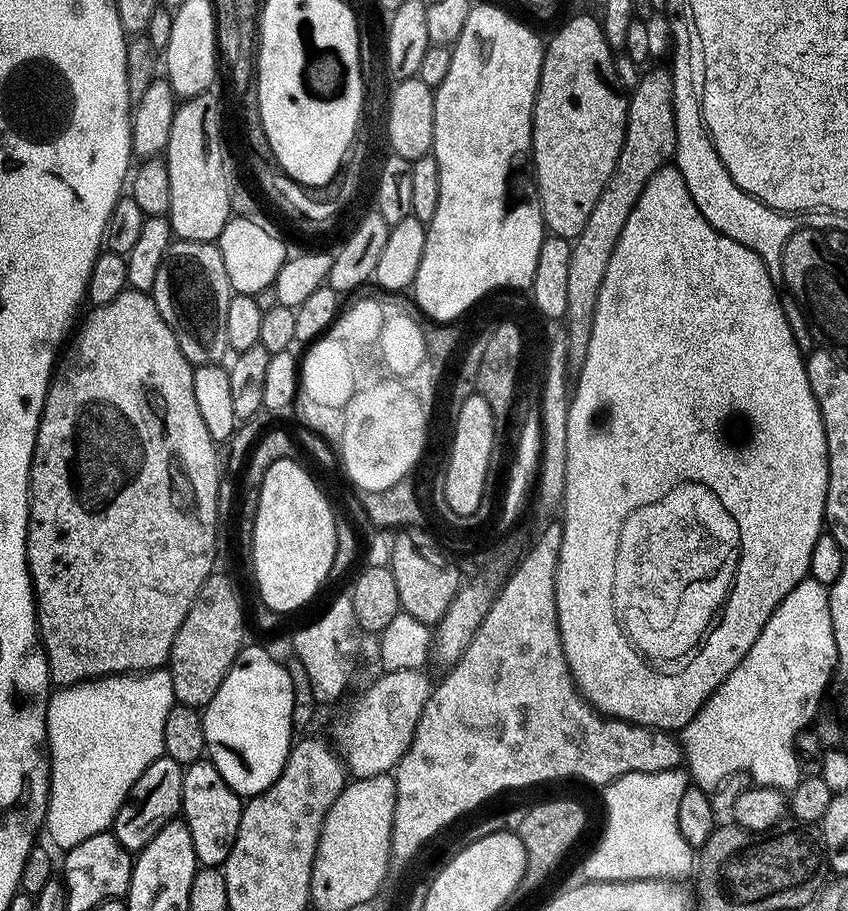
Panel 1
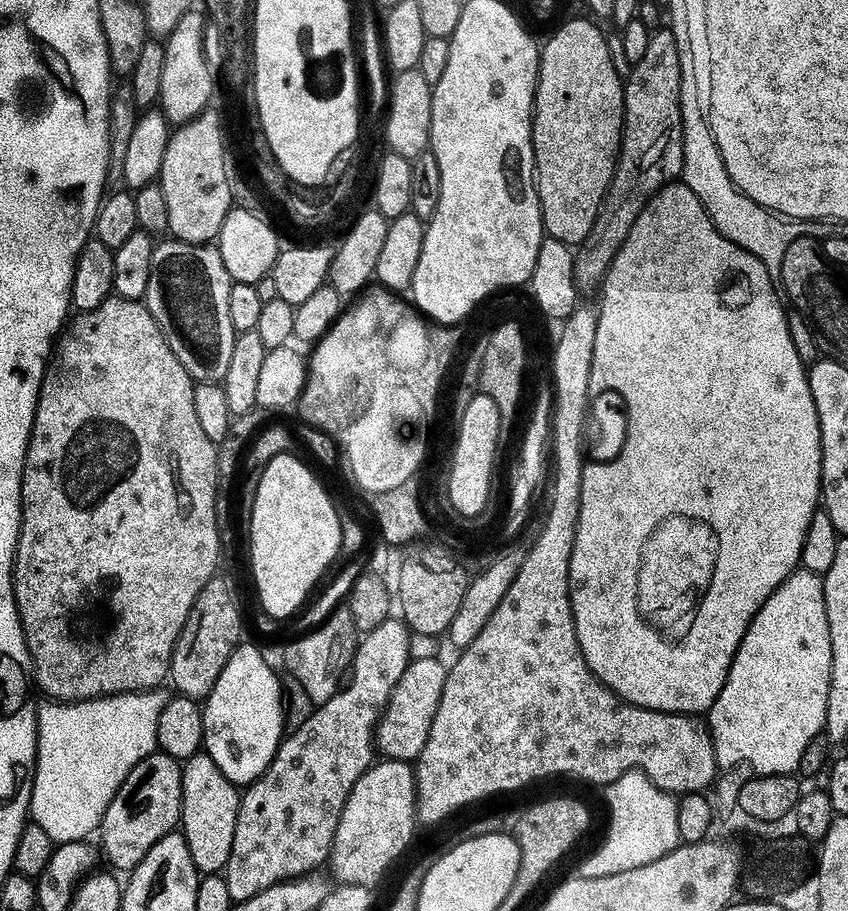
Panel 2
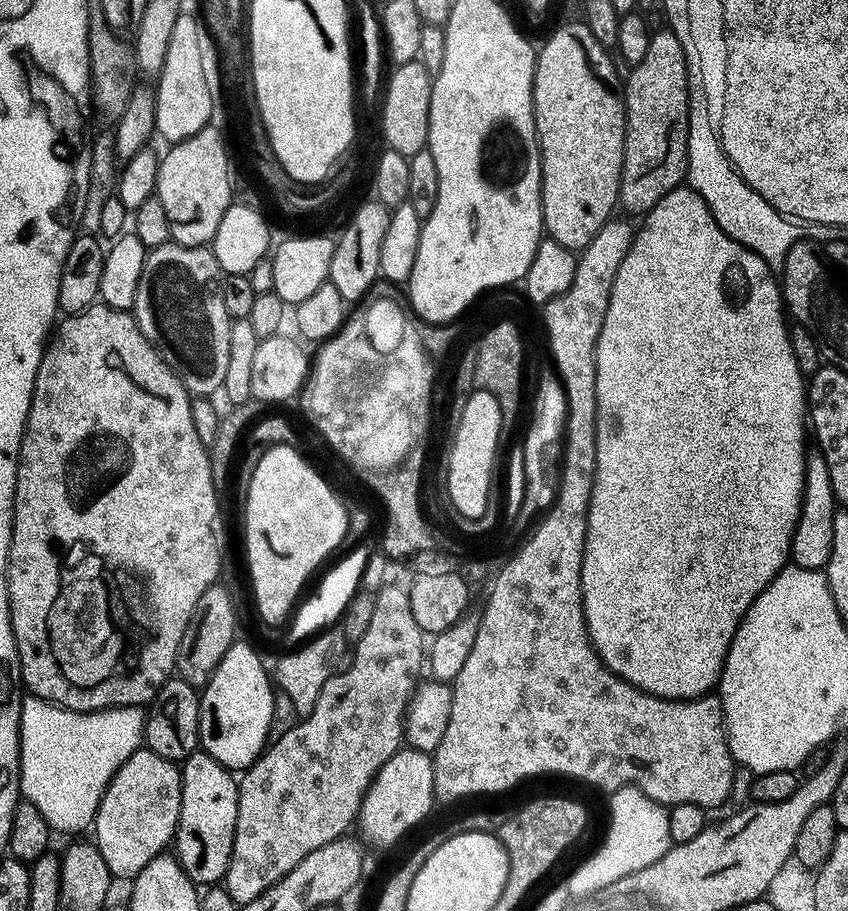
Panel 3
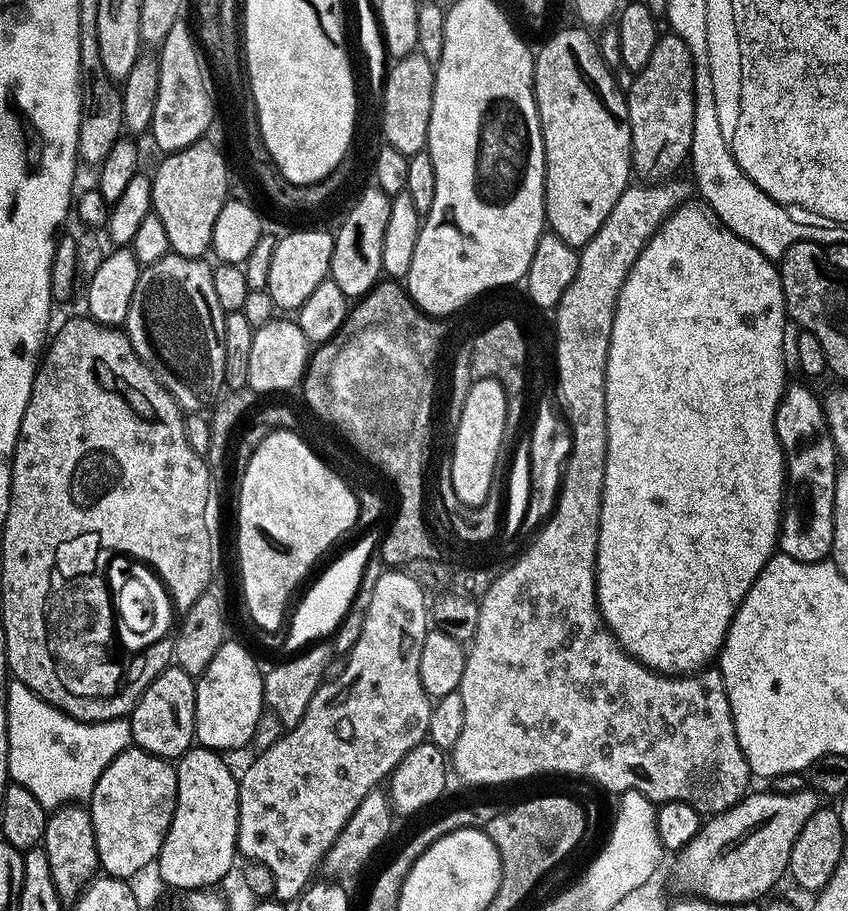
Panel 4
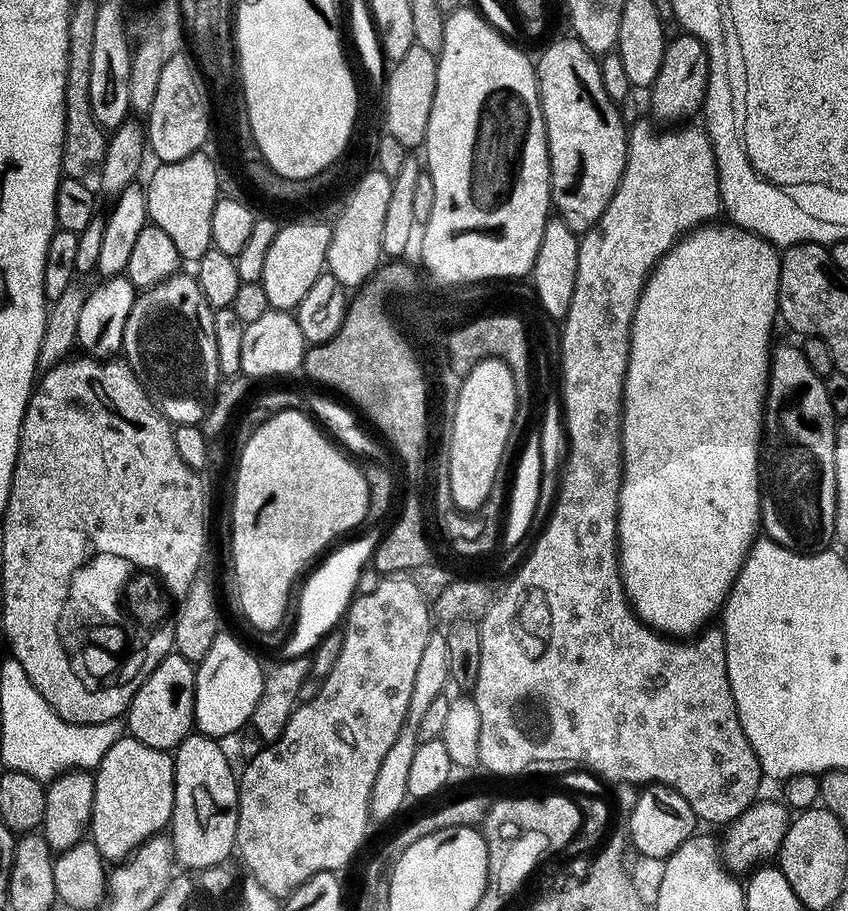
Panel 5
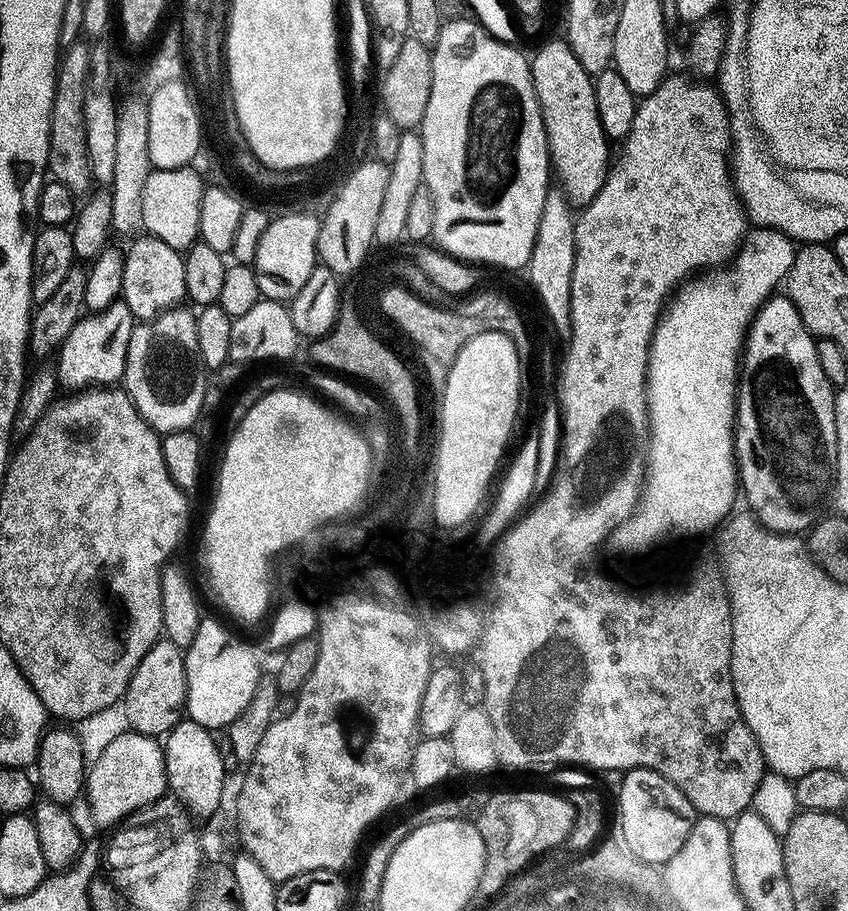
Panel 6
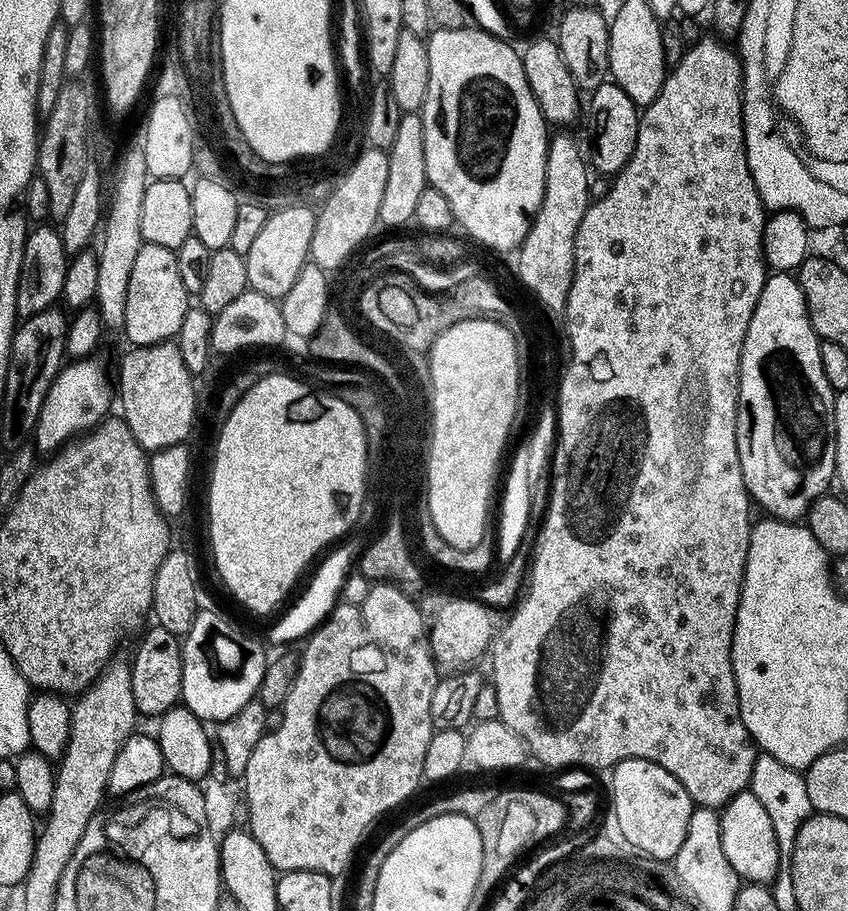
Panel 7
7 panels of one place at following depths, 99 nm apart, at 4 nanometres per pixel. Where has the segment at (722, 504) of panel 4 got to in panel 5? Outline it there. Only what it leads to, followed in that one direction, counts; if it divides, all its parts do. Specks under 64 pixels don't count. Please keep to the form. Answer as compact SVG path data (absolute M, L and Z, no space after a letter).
M709 222L692 229L686 236L681 236L653 268L644 283L642 294L638 298L638 306L634 310L632 319L632 333L628 339L628 369L624 379L624 399L622 401L622 419L620 421L620 444L624 447L624 474L620 477L620 497L618 498L618 518L616 519L616 542L620 553L620 581L628 594L628 602L632 605L633 612L643 624L650 625L657 632L669 638L688 638L699 633L709 623L712 615L719 613L728 599L728 592L734 586L742 566L746 562L748 552L758 539L762 528L760 519L760 473L762 471L762 433L764 431L764 398L768 394L768 373L772 359L774 343L772 344L772 327L778 324L778 274L780 273L780 252L776 245L768 240L758 238L758 234L750 234L746 230L737 228L731 222Z

